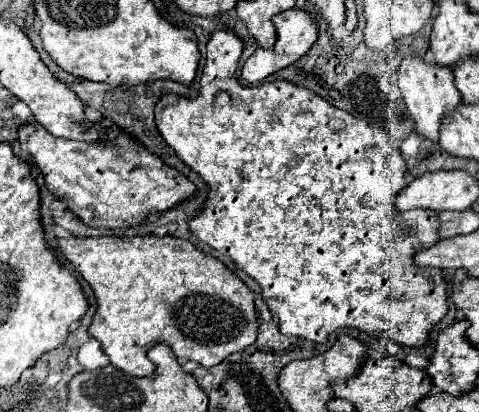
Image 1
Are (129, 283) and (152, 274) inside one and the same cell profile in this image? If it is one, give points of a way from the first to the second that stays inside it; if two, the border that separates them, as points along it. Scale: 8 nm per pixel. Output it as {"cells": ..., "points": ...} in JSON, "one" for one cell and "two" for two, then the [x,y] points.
{"cells":"one","points":[[136,266]]}

